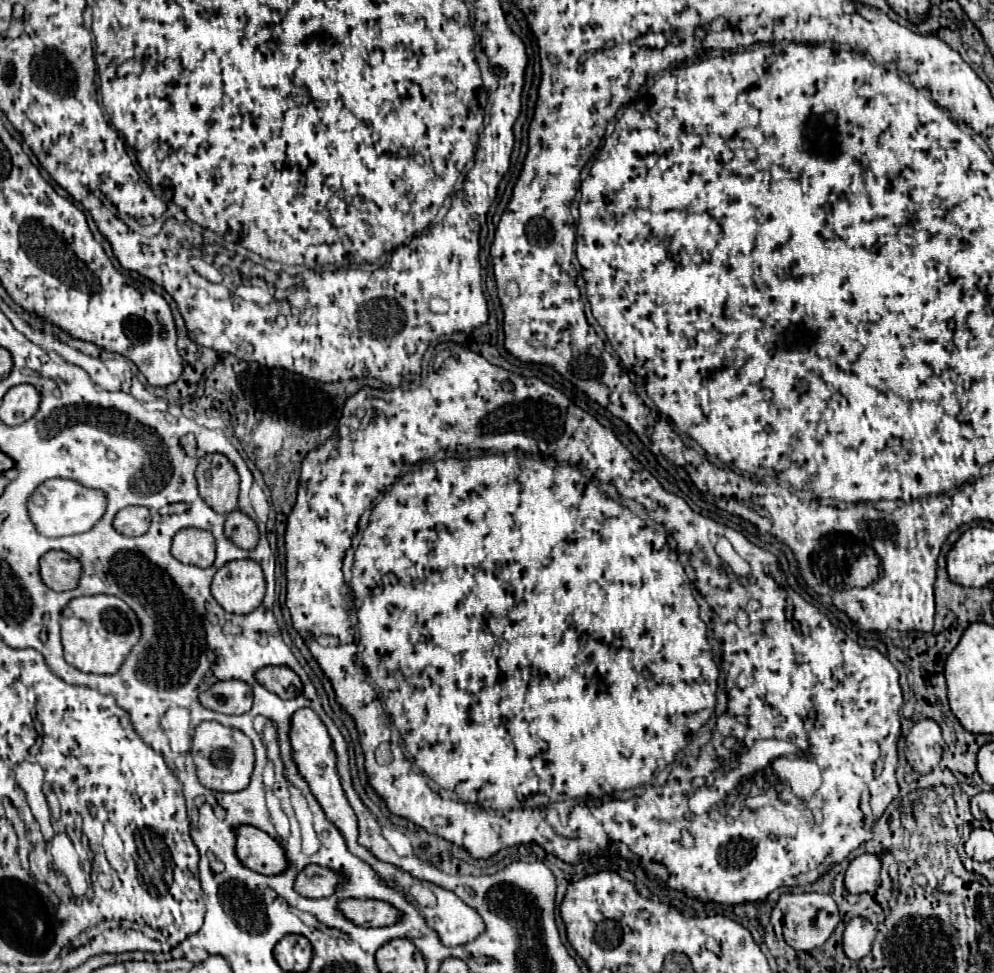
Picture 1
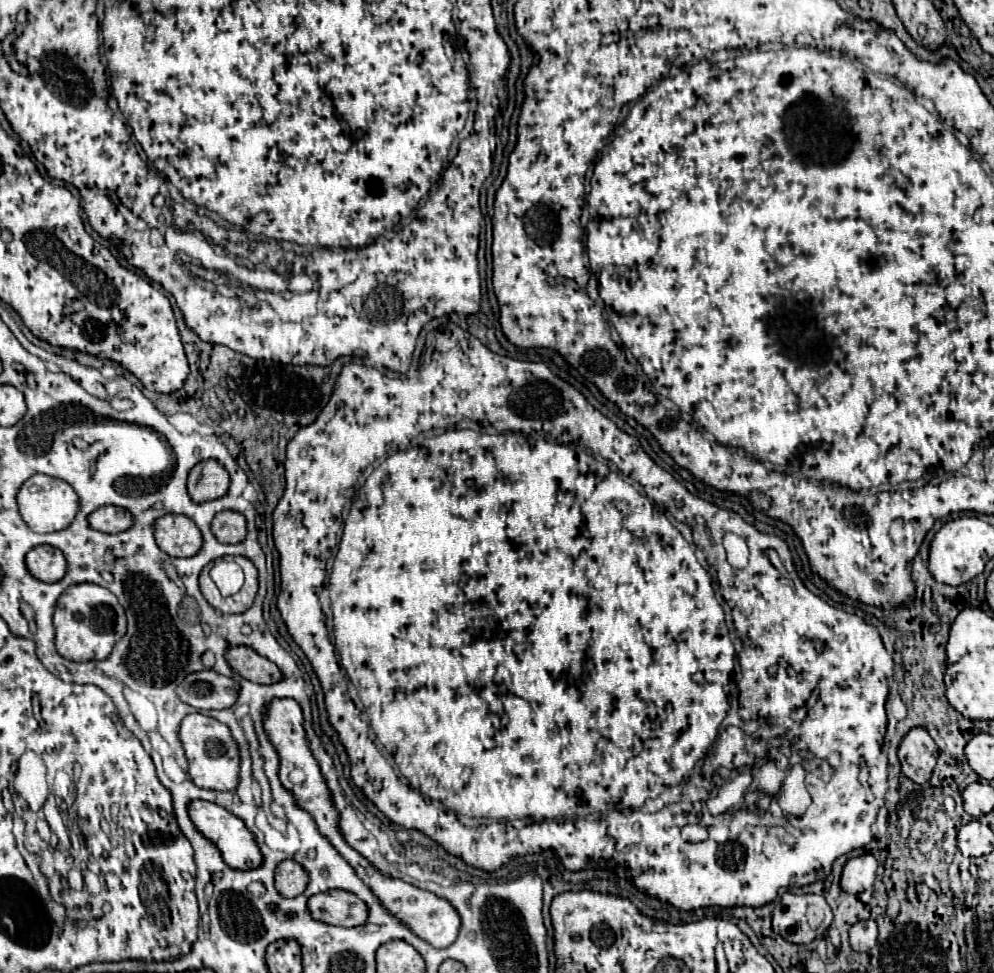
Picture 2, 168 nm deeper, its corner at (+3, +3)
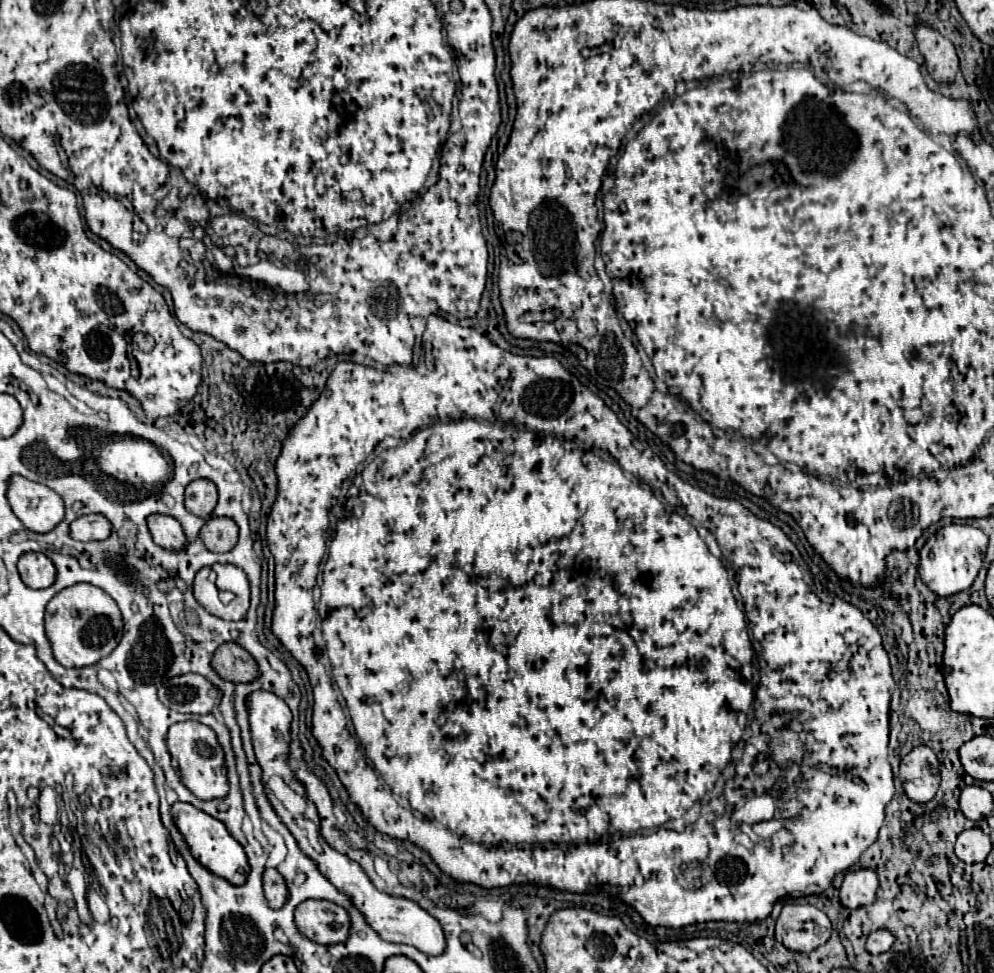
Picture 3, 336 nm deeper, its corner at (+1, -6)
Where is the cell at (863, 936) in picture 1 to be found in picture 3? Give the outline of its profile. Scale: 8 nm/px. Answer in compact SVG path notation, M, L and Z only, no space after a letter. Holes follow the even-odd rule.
M879 929L879 931L873 931L873 933L869 933L869 937L867 937L867 951L871 953L871 955L879 955L879 953L885 953L885 951L889 951L891 949L891 945L893 945L893 935L889 933L889 931L885 931L885 929Z

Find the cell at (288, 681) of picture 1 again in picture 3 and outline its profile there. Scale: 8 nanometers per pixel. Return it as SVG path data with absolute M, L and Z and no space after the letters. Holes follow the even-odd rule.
M223 643L211 661L217 675L233 683L251 683L259 677L259 667L249 651L237 643Z

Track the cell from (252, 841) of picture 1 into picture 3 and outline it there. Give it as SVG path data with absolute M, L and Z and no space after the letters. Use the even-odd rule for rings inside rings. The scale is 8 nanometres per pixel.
M181 801L171 805L171 815L175 819L175 825L183 833L183 837L187 839L187 843L191 847L191 853L195 855L195 859L199 859L199 863L203 867L207 867L211 873L227 879L233 885L243 885L245 883L245 879L247 879L247 875L251 871L247 855L245 855L245 849L227 831L227 827L219 819L207 815L205 811L199 811L197 807L193 807L189 803L181 803Z

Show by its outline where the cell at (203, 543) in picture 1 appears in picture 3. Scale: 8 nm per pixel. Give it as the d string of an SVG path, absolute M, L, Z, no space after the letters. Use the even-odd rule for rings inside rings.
M151 515L147 519L147 525L149 525L149 531L153 535L153 541L163 549L181 551L181 549L185 549L189 545L187 537L183 533L183 527L175 517Z

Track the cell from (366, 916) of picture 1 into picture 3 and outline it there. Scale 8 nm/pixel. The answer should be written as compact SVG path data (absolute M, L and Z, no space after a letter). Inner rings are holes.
M307 899L297 907L295 919L299 931L315 943L341 943L351 933L349 913L333 901Z

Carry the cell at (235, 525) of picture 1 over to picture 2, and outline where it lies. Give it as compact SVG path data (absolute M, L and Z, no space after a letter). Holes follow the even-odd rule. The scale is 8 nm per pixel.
M223 510L219 512L213 522L211 522L211 530L215 534L215 538L223 544L237 544L245 538L247 526L245 526L245 518L239 512L233 510Z

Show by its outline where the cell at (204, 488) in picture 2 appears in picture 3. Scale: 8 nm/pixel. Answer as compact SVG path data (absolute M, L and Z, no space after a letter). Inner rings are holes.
M195 479L185 489L185 507L197 517L209 517L217 505L217 485L209 479Z

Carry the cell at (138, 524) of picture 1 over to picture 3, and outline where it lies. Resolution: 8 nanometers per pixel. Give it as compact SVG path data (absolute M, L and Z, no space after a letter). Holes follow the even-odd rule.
M83 515L71 523L71 537L77 541L103 541L111 535L111 521L105 515Z

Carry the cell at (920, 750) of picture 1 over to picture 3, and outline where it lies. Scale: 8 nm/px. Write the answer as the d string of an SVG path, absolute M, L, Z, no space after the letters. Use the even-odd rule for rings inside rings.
M919 745L901 759L901 781L909 799L927 803L939 789L939 759L933 749Z

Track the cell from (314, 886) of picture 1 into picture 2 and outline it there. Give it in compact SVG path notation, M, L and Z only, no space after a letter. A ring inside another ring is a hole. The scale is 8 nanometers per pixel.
M283 860L275 870L275 888L281 896L293 898L307 888L307 874L295 860Z

